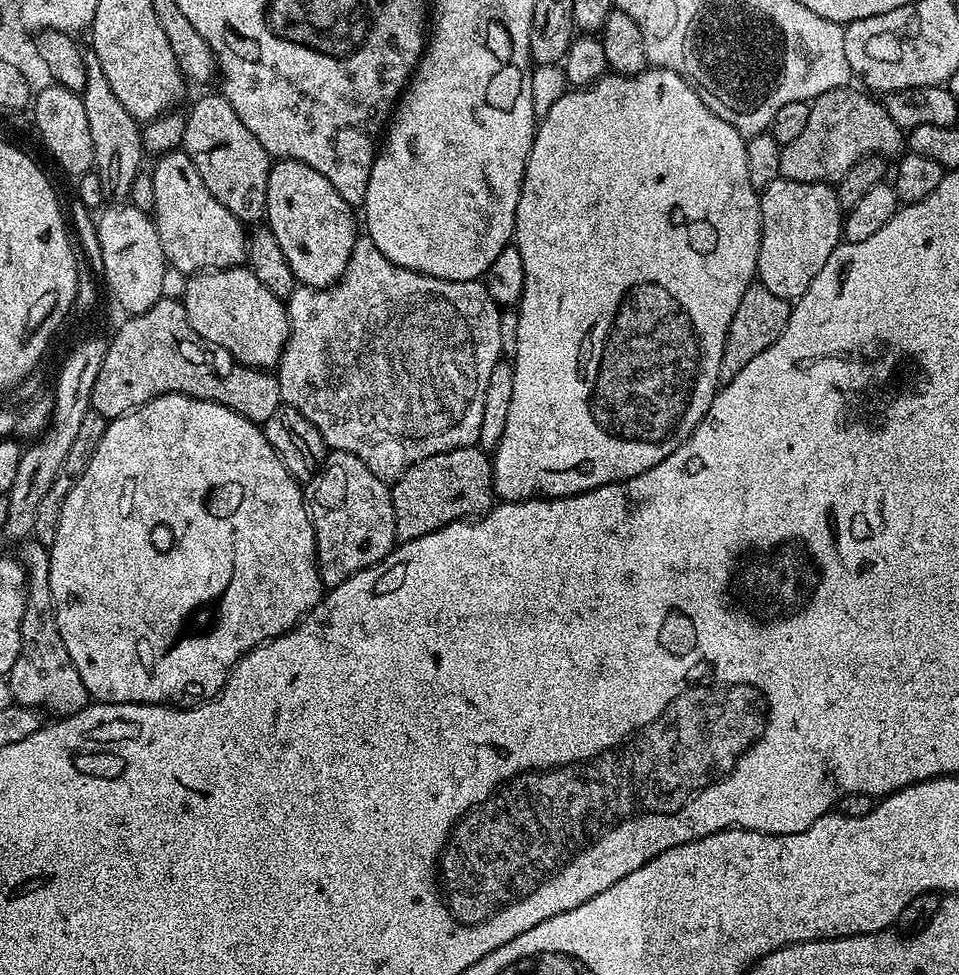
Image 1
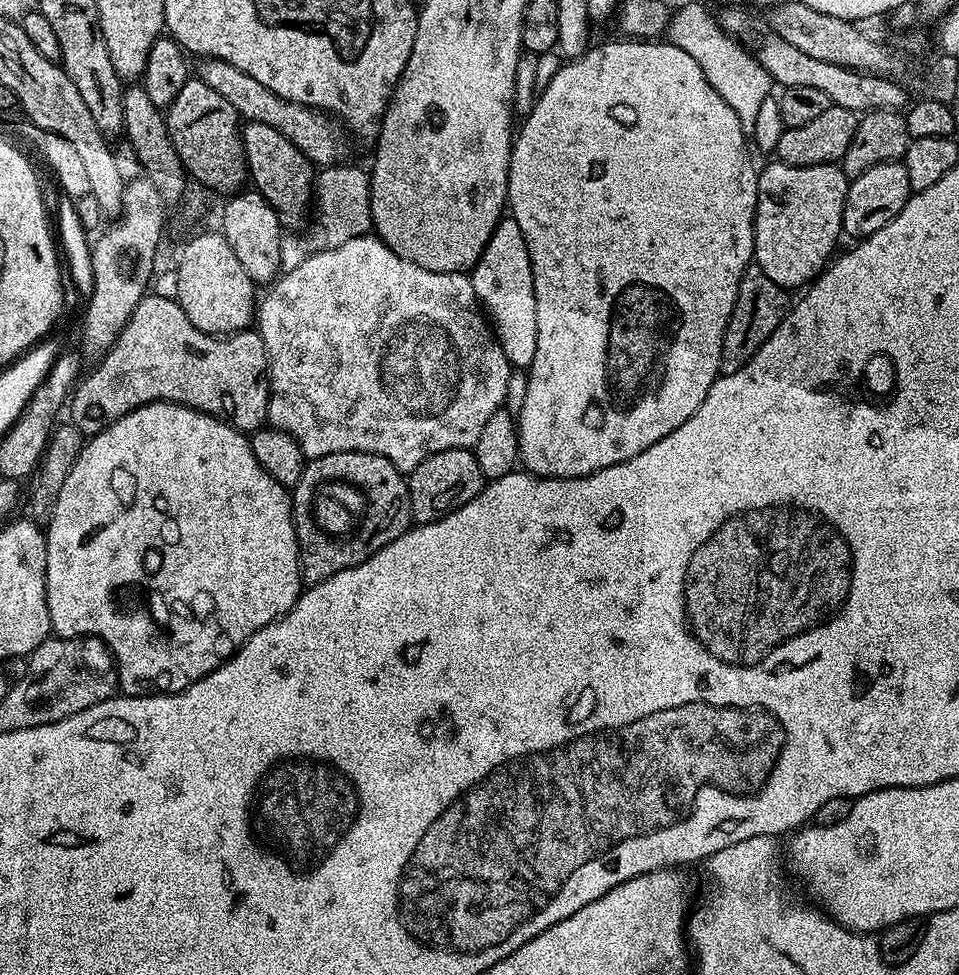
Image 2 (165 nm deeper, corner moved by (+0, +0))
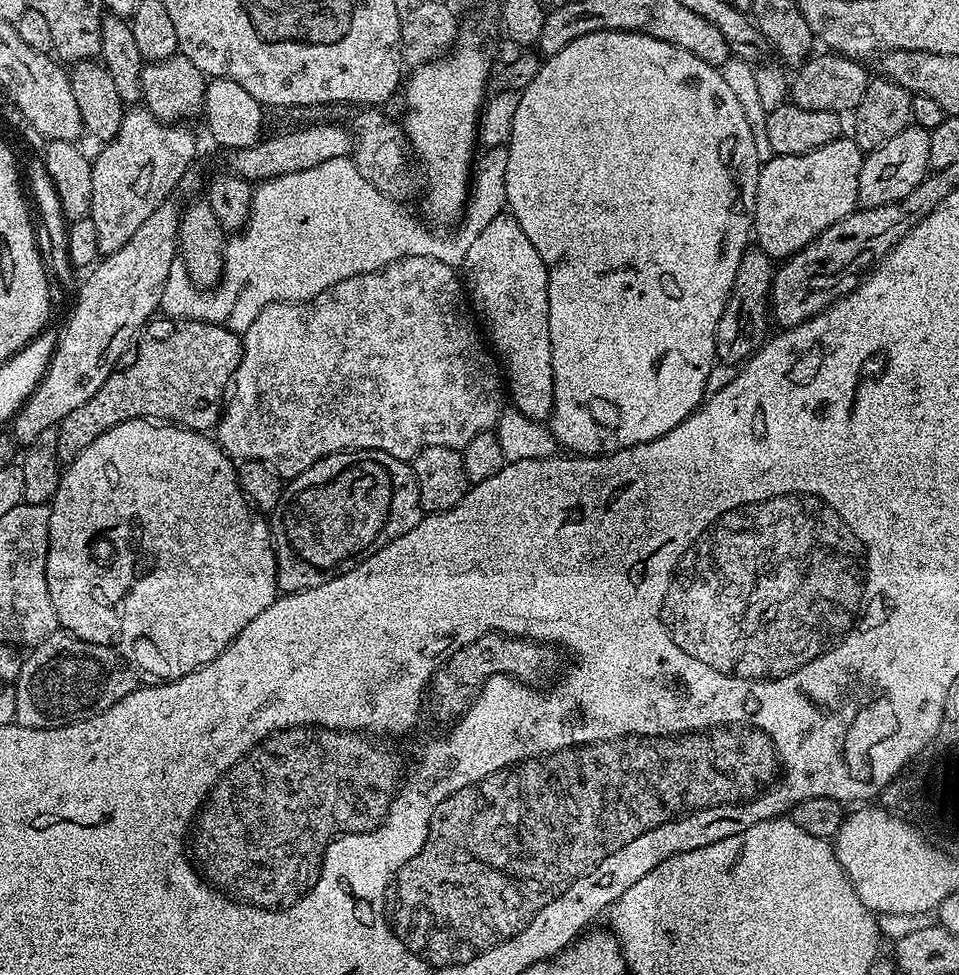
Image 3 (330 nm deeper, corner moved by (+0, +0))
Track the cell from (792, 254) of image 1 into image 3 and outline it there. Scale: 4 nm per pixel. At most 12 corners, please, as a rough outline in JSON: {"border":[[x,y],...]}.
{"border":[[852,138],[765,159],[754,240],[773,261],[857,211]]}

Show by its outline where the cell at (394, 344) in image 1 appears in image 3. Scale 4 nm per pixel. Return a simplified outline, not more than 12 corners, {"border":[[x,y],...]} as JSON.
{"border":[[455,267],[267,304],[214,439],[285,482],[506,407]]}

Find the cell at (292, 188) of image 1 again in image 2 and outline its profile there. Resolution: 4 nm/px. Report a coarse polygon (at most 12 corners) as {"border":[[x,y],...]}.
{"border":[[243,125],[247,175],[285,221],[309,211],[314,165],[274,126]]}

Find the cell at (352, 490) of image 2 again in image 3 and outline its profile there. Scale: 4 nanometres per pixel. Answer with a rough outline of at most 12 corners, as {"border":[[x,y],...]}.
{"border":[[330,454],[270,514],[276,587],[322,586],[414,530],[411,463]]}

